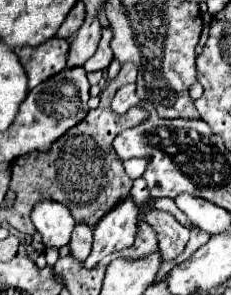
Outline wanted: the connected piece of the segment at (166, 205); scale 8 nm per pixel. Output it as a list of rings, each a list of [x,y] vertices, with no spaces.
[[[159,198],[155,206],[157,206],[157,208],[161,208],[161,210],[171,212],[171,214],[173,214],[173,216],[175,216],[175,218],[185,226],[185,228],[189,228],[189,230],[191,230],[191,228],[195,228],[195,224],[193,224],[193,222],[191,222],[191,220],[189,220],[189,218],[187,218],[187,216],[185,216],[177,206],[175,206],[175,202],[173,202],[173,200],[169,200],[169,198]]]

